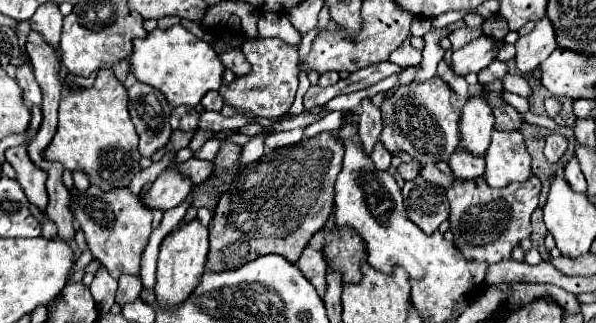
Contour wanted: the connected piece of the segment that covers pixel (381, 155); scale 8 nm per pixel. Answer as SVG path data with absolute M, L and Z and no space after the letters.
M376 142L376 148L372 148L372 156L370 158L372 158L372 162L376 164L378 170L388 170L390 168L392 154L380 142Z

